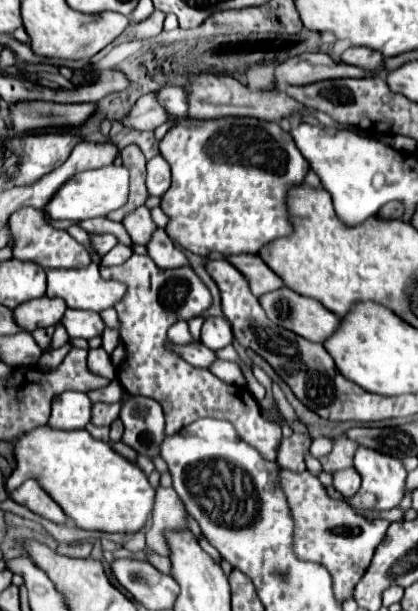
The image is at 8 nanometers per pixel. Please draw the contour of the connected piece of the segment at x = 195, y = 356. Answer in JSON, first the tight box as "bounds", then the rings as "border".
{"bounds":[168,341,216,367],"border":[[[168,341],[170,349],[174,353],[178,353],[178,357],[182,357],[186,363],[194,365],[194,367],[210,367],[212,361],[216,361],[216,355],[212,349],[206,349],[202,343],[186,343],[186,345],[176,345],[172,341]]]}

